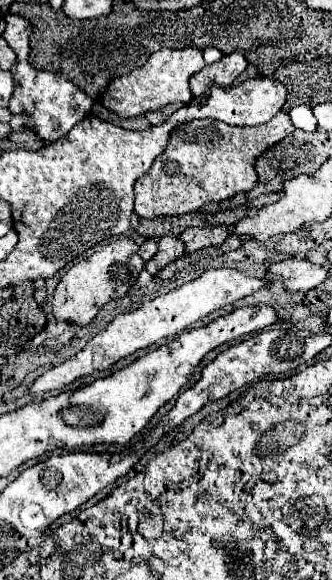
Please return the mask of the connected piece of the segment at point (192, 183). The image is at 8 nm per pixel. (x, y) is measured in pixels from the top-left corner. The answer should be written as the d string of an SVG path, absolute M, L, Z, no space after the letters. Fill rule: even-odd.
M280 111L272 121L256 127L232 127L216 119L188 121L172 129L170 141L150 171L134 183L134 211L144 219L182 215L196 211L208 201L222 201L250 191L256 181L256 159L280 139L294 133L288 113Z

